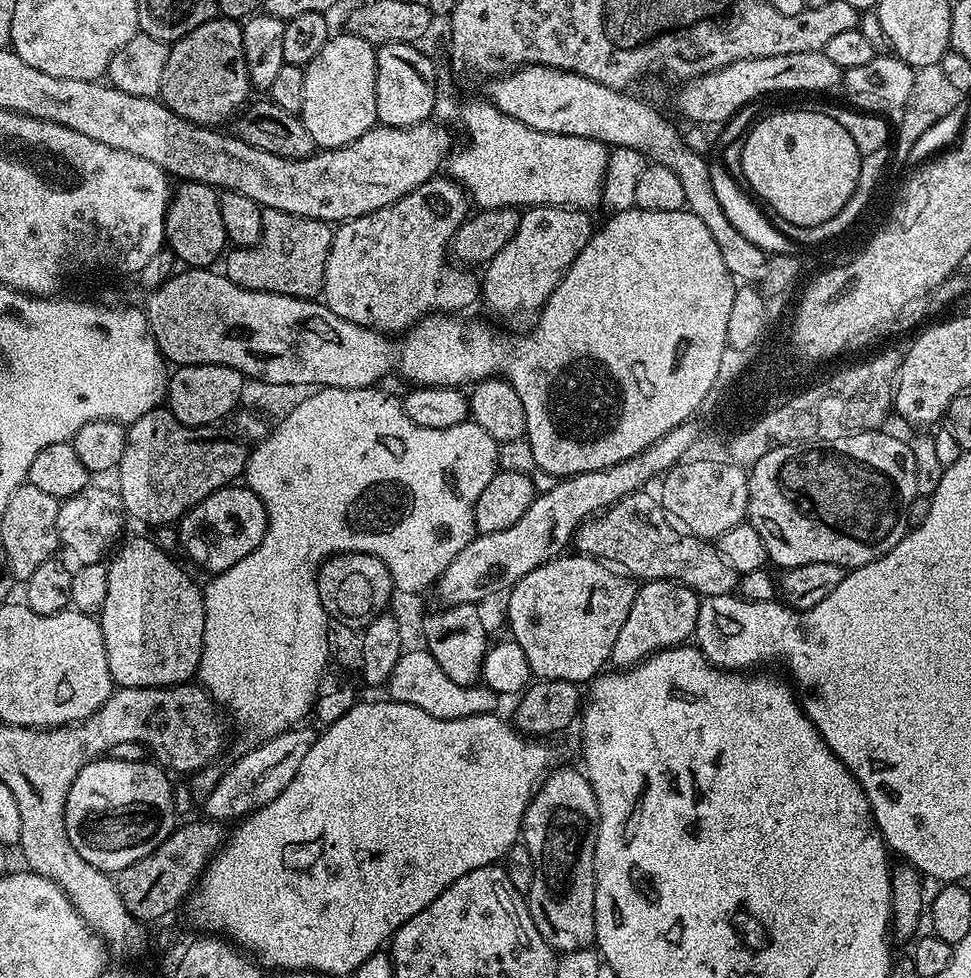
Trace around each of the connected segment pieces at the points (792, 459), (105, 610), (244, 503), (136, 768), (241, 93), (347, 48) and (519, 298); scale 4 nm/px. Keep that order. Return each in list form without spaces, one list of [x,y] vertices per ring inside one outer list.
[[[887,430],[873,431],[852,431],[847,435],[840,436],[837,441],[832,443],[818,444],[783,444],[770,454],[762,454],[758,462],[752,465],[748,472],[748,514],[747,523],[762,534],[762,542],[768,551],[768,559],[774,565],[777,564],[780,570],[806,566],[810,562],[834,562],[842,566],[845,570],[861,568],[878,558],[882,558],[891,548],[898,546],[898,542],[909,531],[908,526],[908,507],[910,502],[914,502],[917,496],[915,488],[915,460],[911,454],[911,446],[907,439],[899,440],[896,436],[891,436]]]
[[[136,536],[122,544],[115,549],[116,557],[107,561],[106,602],[98,613],[113,685],[167,688],[173,684],[187,684],[199,673],[204,653],[204,594],[201,585],[196,585],[175,564],[173,557],[159,548],[155,539]]]
[[[229,486],[210,494],[198,506],[188,511],[178,524],[178,540],[196,564],[205,564],[209,573],[224,572],[234,562],[242,562],[262,542],[268,529],[268,515],[264,503],[247,486]]]
[[[101,758],[85,764],[70,786],[64,807],[66,834],[70,834],[74,850],[78,850],[86,862],[109,874],[122,871],[126,866],[138,862],[138,858],[146,858],[146,854],[153,852],[178,824],[172,801],[173,781],[168,780],[167,775],[169,773],[163,767],[152,762],[118,762]]]
[[[217,18],[175,41],[168,49],[166,74],[162,74],[159,94],[162,103],[182,118],[205,126],[219,125],[219,120],[226,119],[240,103],[243,105],[250,93],[243,33],[244,29],[237,21]]]
[[[347,30],[341,36],[333,35],[318,50],[318,54],[304,68],[306,78],[306,94],[302,98],[302,110],[298,113],[306,130],[310,130],[310,138],[317,149],[346,146],[362,134],[366,134],[377,123],[376,118],[376,48],[369,40],[356,36]]]
[[[532,206],[521,215],[518,222],[518,230],[498,254],[489,260],[482,272],[482,300],[488,303],[496,312],[532,312],[543,308],[550,298],[552,291],[556,289],[556,283],[564,275],[564,271],[571,266],[574,258],[590,242],[594,231],[594,223],[587,211],[579,208],[546,208]]]

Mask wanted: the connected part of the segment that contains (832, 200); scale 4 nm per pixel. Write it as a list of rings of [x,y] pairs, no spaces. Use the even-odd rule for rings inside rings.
[[[827,111],[776,112],[765,120],[757,119],[743,137],[743,144],[743,183],[761,201],[764,199],[781,221],[794,227],[814,227],[826,222],[846,206],[855,192],[860,152],[850,134]]]

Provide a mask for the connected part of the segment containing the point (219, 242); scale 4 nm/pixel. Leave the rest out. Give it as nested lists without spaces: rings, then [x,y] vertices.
[[[184,182],[179,185],[180,189],[171,193],[168,202],[168,213],[164,219],[164,235],[167,247],[172,247],[172,252],[184,263],[184,266],[193,268],[208,268],[221,259],[226,248],[226,237],[222,226],[222,214],[220,213],[220,198],[215,187],[195,182]]]

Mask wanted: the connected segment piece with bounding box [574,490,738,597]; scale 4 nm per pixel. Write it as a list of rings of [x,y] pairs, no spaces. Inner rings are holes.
[[[635,492],[595,518],[585,520],[576,530],[575,547],[580,547],[577,549],[583,555],[619,566],[641,581],[678,580],[701,597],[733,595],[738,588],[738,574],[722,558],[715,543],[685,534],[666,515],[659,499],[646,493]]]

